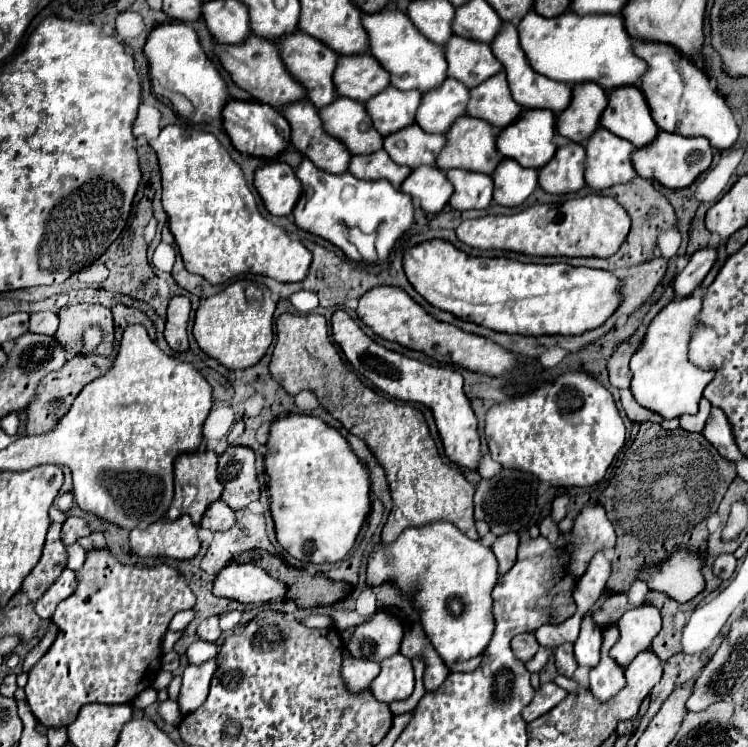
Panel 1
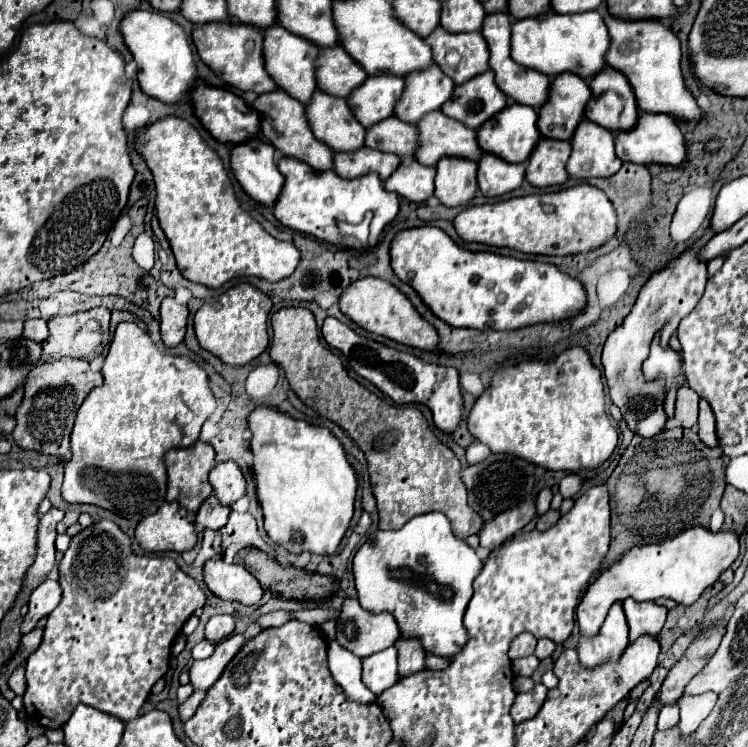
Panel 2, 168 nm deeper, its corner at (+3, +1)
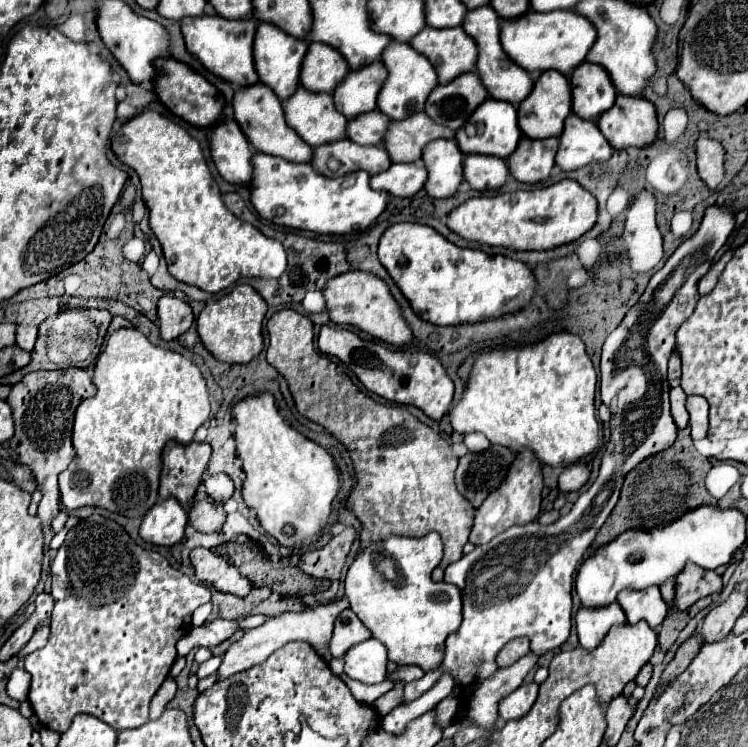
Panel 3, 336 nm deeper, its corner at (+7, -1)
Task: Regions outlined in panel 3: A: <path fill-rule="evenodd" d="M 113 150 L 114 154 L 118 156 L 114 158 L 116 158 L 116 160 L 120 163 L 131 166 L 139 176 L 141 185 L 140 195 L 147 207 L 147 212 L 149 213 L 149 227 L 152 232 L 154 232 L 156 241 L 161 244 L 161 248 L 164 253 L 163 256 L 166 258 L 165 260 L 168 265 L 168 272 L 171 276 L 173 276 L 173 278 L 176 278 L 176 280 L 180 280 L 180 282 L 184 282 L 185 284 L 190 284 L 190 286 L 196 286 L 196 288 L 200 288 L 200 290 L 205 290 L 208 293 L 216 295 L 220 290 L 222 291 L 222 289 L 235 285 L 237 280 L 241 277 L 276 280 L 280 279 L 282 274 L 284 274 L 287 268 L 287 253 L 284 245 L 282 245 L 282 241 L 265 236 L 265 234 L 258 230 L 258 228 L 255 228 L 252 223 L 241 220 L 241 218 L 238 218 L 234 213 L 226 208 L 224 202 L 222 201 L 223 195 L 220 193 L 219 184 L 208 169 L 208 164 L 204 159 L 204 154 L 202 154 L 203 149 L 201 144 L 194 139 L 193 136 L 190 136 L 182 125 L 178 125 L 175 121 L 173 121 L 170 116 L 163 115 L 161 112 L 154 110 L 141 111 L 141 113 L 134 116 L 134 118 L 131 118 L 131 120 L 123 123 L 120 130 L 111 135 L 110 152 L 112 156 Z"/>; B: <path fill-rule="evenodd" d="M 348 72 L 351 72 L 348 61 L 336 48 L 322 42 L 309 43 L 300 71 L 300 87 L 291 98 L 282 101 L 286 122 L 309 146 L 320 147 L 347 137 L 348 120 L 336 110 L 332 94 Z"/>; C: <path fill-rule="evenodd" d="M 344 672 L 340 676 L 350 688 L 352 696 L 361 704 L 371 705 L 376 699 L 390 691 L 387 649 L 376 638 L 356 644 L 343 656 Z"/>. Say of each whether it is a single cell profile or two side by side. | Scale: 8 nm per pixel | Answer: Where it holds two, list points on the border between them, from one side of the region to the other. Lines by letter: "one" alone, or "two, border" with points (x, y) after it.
A: one
B: two, border (300, 85), (310, 91), (323, 91), (331, 94)
C: two, border (344, 671), (349, 677), (357, 679), (362, 683), (374, 684), (384, 680), (387, 682)

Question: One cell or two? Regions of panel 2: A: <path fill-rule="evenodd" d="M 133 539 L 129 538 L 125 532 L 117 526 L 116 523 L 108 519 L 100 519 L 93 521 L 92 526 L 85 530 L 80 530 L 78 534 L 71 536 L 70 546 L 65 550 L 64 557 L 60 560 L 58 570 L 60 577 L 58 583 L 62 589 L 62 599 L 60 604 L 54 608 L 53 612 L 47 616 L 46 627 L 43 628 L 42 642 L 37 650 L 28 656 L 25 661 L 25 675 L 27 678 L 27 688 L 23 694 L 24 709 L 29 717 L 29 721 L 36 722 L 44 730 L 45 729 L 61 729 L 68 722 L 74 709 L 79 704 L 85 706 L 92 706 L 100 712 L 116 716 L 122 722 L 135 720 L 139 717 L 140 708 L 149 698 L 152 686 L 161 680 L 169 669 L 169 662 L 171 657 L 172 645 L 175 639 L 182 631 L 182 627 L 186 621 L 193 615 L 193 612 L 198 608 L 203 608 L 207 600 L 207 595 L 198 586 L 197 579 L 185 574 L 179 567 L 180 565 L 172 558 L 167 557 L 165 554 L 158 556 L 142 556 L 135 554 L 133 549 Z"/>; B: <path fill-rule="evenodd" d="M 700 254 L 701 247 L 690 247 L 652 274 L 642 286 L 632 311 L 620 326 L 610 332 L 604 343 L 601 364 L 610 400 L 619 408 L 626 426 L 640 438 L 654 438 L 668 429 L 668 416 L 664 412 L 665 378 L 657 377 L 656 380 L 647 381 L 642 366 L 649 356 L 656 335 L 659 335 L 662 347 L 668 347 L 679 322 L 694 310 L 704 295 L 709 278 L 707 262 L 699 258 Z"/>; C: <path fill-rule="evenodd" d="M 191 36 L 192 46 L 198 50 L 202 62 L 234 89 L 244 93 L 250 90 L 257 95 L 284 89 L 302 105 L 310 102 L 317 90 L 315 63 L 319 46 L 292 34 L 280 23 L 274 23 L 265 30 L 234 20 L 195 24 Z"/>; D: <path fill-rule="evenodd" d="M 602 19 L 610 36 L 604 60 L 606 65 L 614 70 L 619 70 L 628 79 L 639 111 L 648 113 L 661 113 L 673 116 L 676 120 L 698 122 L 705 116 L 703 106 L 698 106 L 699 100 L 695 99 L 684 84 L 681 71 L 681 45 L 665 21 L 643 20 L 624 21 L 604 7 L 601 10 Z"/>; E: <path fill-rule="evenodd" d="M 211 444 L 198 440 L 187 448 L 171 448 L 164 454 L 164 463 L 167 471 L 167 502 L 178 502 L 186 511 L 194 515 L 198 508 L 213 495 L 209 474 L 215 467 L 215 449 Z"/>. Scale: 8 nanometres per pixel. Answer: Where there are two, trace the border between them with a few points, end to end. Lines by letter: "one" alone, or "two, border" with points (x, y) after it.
A: one
B: one
C: two, border (264, 30), (261, 48), (263, 65), (277, 88)
D: one
E: one

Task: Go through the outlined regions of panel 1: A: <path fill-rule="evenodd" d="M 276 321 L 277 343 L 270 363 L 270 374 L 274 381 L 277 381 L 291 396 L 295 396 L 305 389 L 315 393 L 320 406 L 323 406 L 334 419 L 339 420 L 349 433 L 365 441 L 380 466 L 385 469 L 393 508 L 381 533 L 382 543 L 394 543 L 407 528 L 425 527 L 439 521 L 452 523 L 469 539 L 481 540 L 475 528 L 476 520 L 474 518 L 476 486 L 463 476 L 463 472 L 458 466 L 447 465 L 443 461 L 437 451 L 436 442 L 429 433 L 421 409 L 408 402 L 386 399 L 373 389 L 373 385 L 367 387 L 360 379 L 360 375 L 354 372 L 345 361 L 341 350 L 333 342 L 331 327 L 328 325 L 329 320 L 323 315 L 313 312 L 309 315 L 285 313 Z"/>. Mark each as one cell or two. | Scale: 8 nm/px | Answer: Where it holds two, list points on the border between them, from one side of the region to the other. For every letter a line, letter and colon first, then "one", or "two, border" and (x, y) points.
A: one

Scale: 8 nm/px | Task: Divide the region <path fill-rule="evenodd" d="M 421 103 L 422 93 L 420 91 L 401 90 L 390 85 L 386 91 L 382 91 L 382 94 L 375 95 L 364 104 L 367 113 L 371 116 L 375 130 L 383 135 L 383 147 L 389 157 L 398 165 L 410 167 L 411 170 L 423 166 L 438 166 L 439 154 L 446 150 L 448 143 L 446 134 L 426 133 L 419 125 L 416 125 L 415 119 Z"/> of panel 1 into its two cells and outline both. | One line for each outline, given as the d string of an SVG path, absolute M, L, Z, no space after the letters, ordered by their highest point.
M390 85L386 91L375 95L364 105L371 116L375 130L385 138L414 126L421 103L420 91L401 90Z
M414 124L398 134L384 138L384 149L398 165L410 167L438 166L439 154L446 150L448 143L446 134L426 133Z

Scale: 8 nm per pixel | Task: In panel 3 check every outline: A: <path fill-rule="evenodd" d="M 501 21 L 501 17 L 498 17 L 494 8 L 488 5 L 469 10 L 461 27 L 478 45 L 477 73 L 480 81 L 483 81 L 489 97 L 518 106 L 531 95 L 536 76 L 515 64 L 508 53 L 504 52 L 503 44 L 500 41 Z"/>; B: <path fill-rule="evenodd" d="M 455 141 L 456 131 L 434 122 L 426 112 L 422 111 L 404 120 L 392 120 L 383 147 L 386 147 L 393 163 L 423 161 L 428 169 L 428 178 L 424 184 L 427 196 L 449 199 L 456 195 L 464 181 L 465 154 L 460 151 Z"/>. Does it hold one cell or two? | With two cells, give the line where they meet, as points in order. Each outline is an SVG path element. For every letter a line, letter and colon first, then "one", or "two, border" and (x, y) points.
A: one
B: two, border (454, 141), (445, 138), (434, 139), (422, 150), (421, 160)

